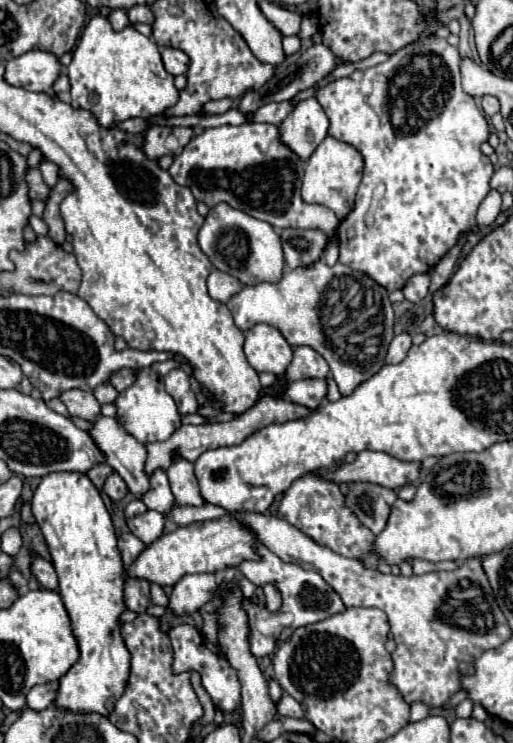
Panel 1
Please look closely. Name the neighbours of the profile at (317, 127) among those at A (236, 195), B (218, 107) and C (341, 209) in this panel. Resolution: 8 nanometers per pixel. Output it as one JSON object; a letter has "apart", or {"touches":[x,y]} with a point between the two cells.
{"A":{"touches":[288,146]},"B":"apart","C":{"touches":[315,148]}}

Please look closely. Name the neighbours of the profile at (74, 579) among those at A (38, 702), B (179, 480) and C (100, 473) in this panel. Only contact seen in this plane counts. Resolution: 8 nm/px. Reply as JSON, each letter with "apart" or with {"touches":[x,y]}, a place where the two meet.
{"A":{"touches":[57,692]},"B":"apart","C":{"touches":[92,482]}}

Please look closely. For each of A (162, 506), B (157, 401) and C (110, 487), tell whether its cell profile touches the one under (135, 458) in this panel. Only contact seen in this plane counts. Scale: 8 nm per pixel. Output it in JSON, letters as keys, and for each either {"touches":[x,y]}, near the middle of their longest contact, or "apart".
{"A":{"touches":[149,490]},"B":{"touches":[129,432]},"C":{"touches":[122,479]}}

